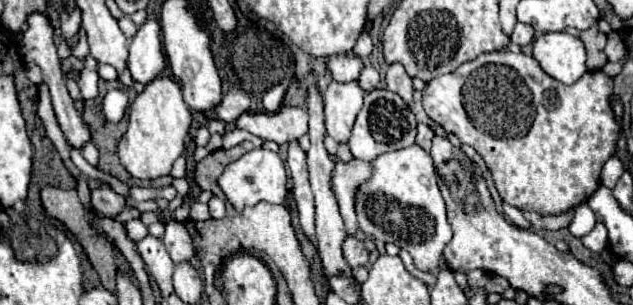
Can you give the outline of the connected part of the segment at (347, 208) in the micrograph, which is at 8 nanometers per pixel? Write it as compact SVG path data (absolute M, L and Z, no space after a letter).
M353 160L351 164L343 164L343 162L335 164L333 186L335 186L335 196L339 200L339 210L343 214L349 236L355 236L359 230L357 218L355 218L355 190L359 182L365 182L369 176L371 176L369 162Z

